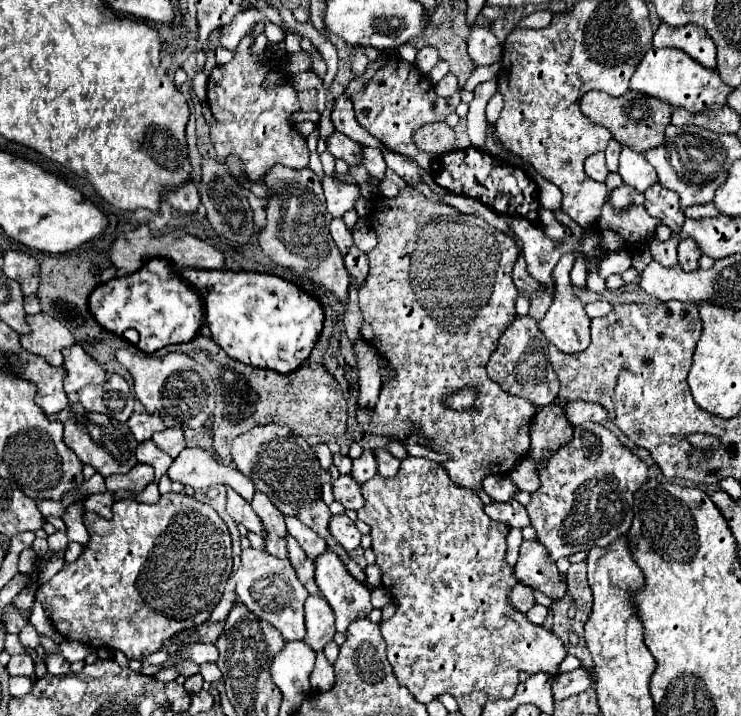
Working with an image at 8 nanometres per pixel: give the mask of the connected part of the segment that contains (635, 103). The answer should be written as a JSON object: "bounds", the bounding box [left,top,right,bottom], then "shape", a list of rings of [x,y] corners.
{"bounds":[581,90,671,152],"shape":[[[633,90],[625,92],[623,96],[609,96],[605,92],[587,92],[581,98],[581,112],[591,122],[609,128],[609,132],[619,144],[633,148],[635,152],[647,152],[649,148],[655,148],[659,142],[663,142],[665,128],[671,124],[671,106],[667,102]]]}

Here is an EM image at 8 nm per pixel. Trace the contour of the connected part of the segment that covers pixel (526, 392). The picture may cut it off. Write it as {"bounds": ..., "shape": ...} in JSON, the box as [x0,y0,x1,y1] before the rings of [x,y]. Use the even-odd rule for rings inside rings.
{"bounds":[487,316,559,408],"shape":[[[531,316],[515,318],[513,324],[507,328],[507,332],[501,336],[499,346],[487,364],[487,372],[507,394],[525,398],[533,402],[535,406],[543,408],[555,402],[557,392],[559,392],[559,380],[555,372],[551,372],[547,346],[549,344],[547,340],[543,340],[543,332],[539,332],[539,326],[537,322],[531,320]]]}

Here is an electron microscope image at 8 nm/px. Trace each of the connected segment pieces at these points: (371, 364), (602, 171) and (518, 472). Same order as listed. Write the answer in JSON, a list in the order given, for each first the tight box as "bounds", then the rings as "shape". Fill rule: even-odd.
[{"bounds":[355,342,381,410],"shape":[[[367,342],[355,344],[355,356],[359,362],[359,382],[361,382],[361,396],[359,406],[363,410],[375,410],[379,392],[381,392],[381,376],[379,376],[379,354],[377,350]]]},{"bounds":[585,152,609,182],"shape":[[[599,152],[599,154],[591,154],[587,160],[585,160],[585,172],[587,176],[591,176],[593,180],[597,182],[605,182],[609,170],[605,166],[605,154]]]},{"bounds":[509,456,539,494],"shape":[[[527,456],[525,460],[521,460],[513,472],[509,474],[511,482],[523,490],[523,492],[529,492],[533,494],[537,488],[539,488],[539,478],[537,478],[537,460],[533,460],[531,456]]]}]

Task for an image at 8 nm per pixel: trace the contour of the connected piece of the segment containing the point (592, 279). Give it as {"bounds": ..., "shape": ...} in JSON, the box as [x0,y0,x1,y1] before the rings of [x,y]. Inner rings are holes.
{"bounds":[587,266,605,294],"shape":[[[589,266],[589,274],[587,274],[587,288],[591,290],[591,292],[595,292],[595,294],[601,294],[603,290],[605,290],[605,280],[603,278],[599,278],[599,274],[597,274],[597,266]]]}

